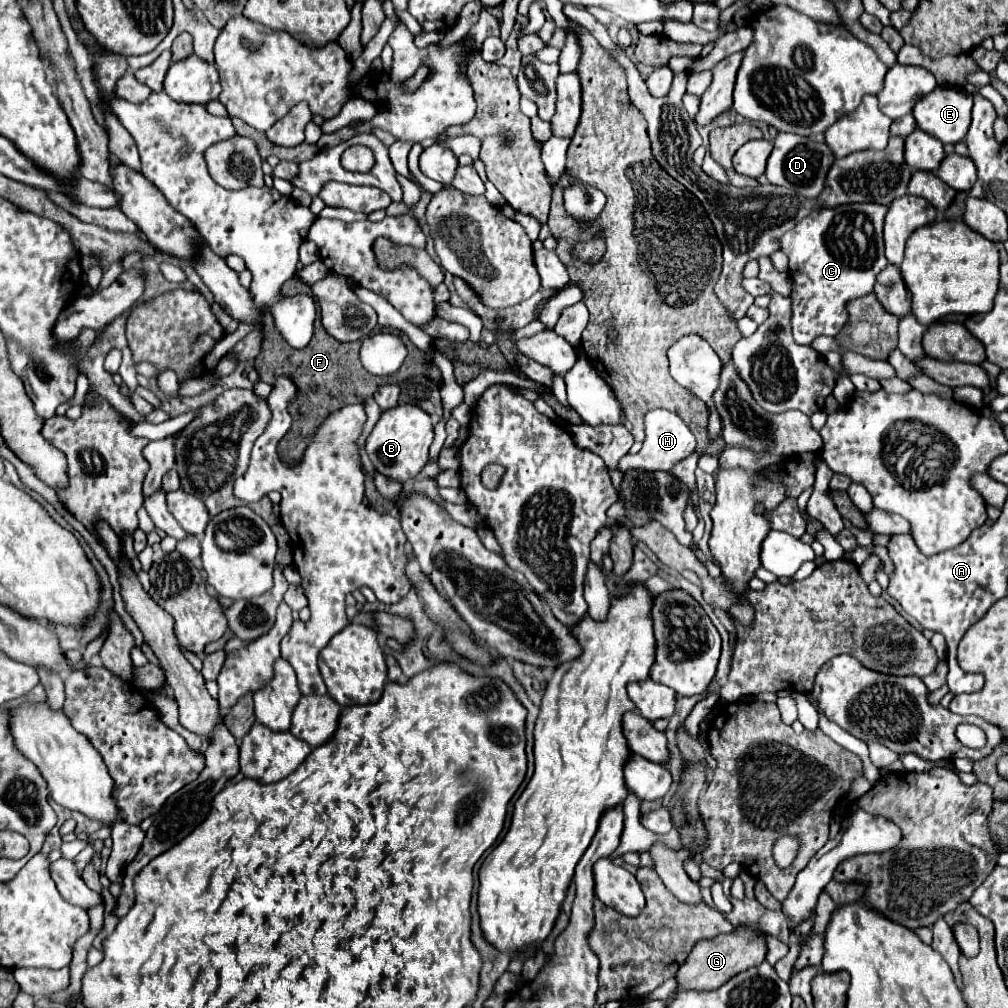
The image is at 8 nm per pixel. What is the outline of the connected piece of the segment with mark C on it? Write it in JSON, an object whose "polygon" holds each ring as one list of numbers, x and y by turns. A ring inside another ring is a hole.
{"polygon":[[876,202,866,204,842,204,836,208,824,208,808,214,792,230,782,236,782,252,790,258,790,276,794,280,792,290,792,332,798,344,810,344,816,336,836,336,848,322,848,302,872,292,876,276,886,268,882,226,888,208]]}

